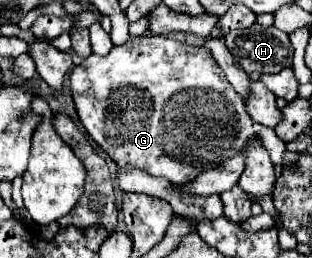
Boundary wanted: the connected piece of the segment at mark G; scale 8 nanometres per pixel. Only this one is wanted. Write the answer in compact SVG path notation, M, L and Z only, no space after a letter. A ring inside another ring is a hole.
M160 35L132 37L120 47L114 47L106 57L90 55L70 73L70 93L78 119L88 135L116 161L116 165L134 165L156 177L164 177L170 183L190 183L202 169L214 169L228 157L240 153L254 137L270 151L274 163L284 163L284 141L276 137L274 129L262 127L246 113L246 105L234 87L226 81L226 75L214 61L210 49L180 43ZM166 153L180 153L184 159L172 159Z

